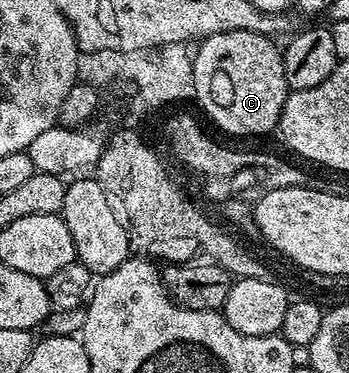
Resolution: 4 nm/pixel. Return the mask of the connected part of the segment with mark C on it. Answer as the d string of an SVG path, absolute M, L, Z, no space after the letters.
M231 31L199 40L191 56L195 102L228 135L264 135L280 126L282 105L288 96L281 48L249 31Z

